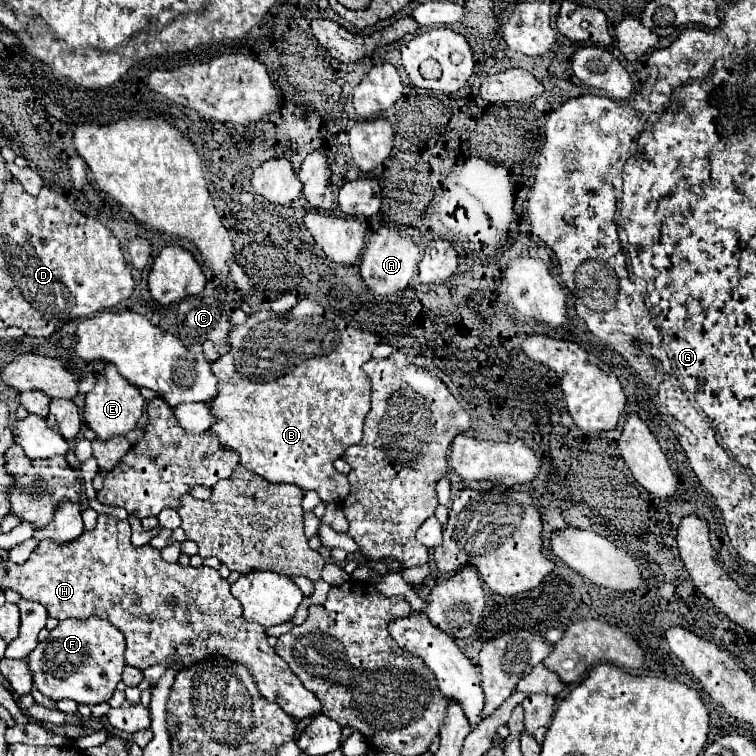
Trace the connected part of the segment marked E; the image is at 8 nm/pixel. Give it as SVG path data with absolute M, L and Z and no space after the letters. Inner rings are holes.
M105 364L105 370L95 376L95 386L85 398L85 422L95 432L97 438L107 440L113 436L125 436L129 430L135 428L137 420L143 414L143 396L137 386L133 386L129 380L125 380L113 364Z

